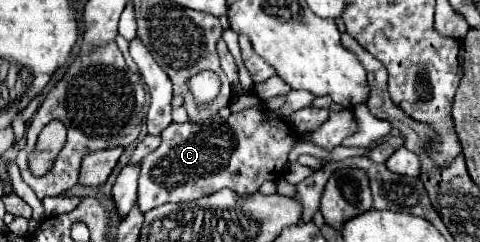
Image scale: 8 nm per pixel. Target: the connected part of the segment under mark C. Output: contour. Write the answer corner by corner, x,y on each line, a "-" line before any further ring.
262,107
230,113
228,119
208,117
206,125
194,121
172,123
162,133
160,149
144,157
138,183
140,211
146,213
170,201
194,201
224,187
236,189
240,195
256,193
264,181
282,177
288,153
298,141
300,137
292,135
286,119
270,117

